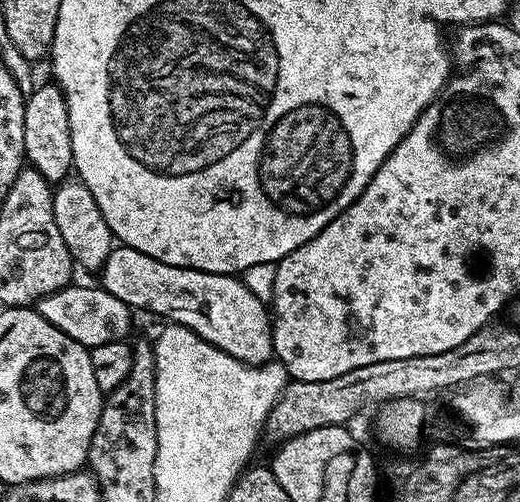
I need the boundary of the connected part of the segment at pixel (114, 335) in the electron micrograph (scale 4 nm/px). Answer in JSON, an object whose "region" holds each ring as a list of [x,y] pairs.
{"region":[[[72,283],[61,291],[45,295],[37,302],[41,316],[49,319],[49,323],[53,323],[57,331],[65,331],[69,339],[77,339],[77,343],[81,343],[89,350],[101,347],[101,343],[124,340],[128,336],[126,333],[131,329],[131,316],[133,316],[131,306],[121,303],[121,299],[109,295],[109,291],[105,291],[102,287],[92,285]]]}

